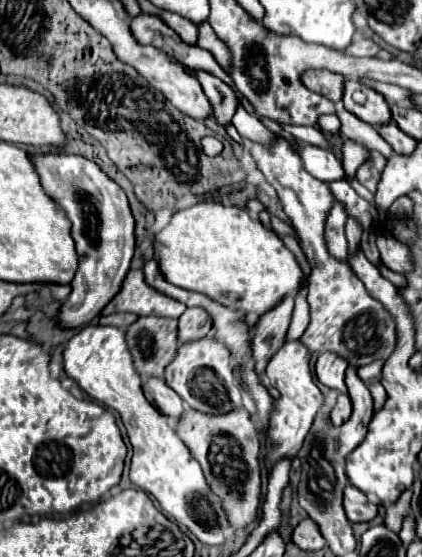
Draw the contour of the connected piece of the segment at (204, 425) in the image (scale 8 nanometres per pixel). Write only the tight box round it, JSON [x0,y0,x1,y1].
[175,406,261,528]

